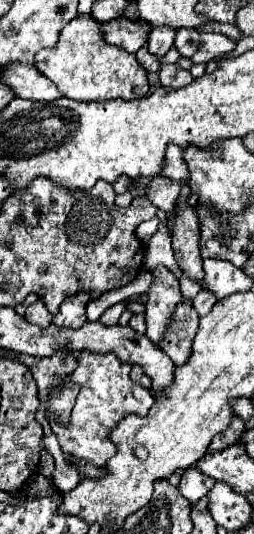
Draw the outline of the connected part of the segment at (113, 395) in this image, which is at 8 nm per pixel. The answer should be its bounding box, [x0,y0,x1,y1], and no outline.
[52,351,156,467]

